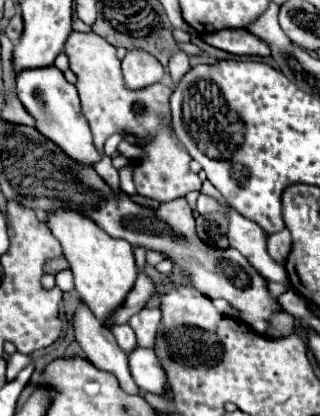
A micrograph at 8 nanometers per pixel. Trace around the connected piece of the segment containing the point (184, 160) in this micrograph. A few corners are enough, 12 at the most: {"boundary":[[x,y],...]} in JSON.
{"boundary":[[169,125],[131,163],[139,195],[165,203],[201,189]]}

